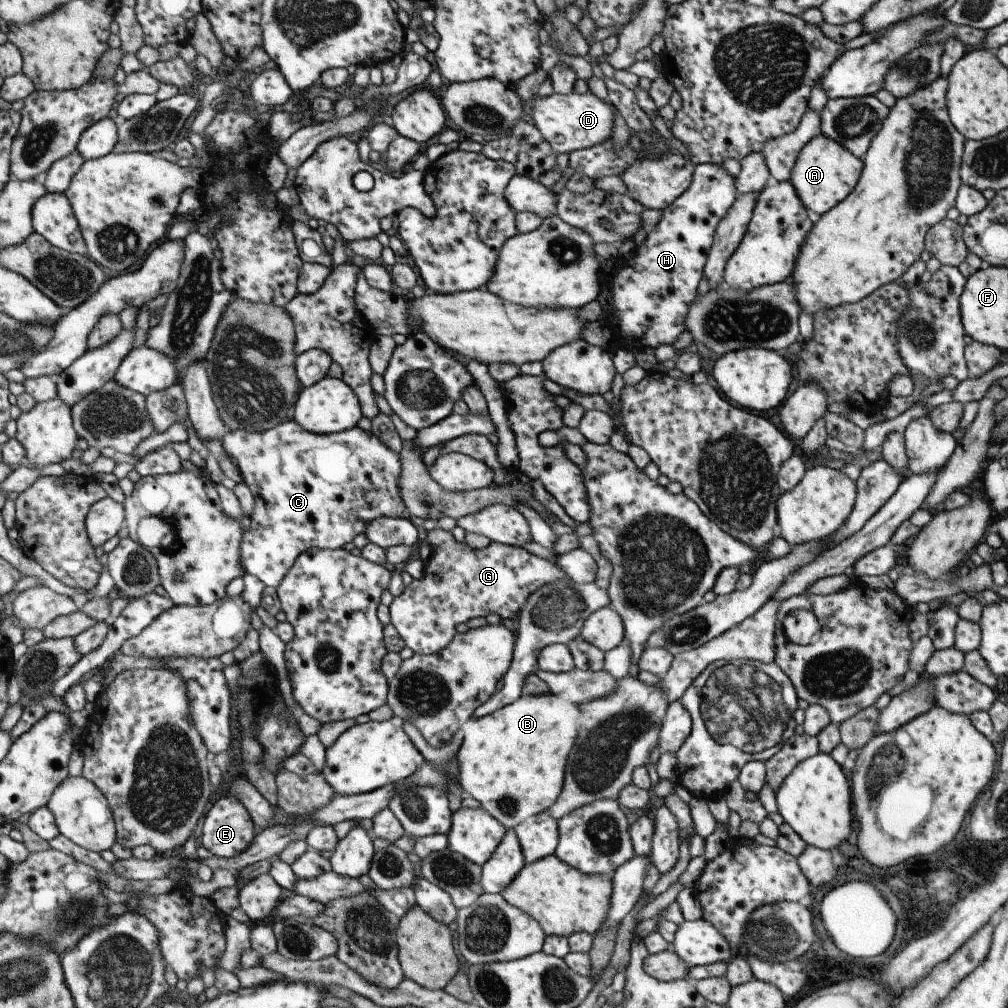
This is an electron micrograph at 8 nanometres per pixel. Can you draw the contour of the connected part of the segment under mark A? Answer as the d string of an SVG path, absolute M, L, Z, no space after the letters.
M820 135L811 138L799 150L788 181L795 190L795 196L799 198L801 206L814 218L823 215L851 193L861 175L861 168L861 159L855 158L837 142Z

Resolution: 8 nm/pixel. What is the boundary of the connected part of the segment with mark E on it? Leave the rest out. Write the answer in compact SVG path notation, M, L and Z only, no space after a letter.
M225 794L208 811L201 829L201 845L214 856L231 859L251 847L258 836L249 810L235 794Z

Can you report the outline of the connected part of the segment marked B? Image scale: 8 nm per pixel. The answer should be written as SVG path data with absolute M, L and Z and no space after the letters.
M549 692L539 696L523 695L518 701L500 708L497 712L493 712L493 714L483 716L479 719L473 718L472 720L469 720L469 722L463 726L463 732L465 732L464 742L457 754L457 762L459 762L459 783L461 784L465 795L477 800L483 809L486 809L491 816L496 820L499 820L499 822L502 822L509 830L515 830L515 828L523 821L534 817L553 806L563 784L567 755L573 744L575 744L575 739L578 735L579 716L579 709L576 704L563 700L562 697L558 697Z

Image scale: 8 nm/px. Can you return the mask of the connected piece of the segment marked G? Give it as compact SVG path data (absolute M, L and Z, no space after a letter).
M436 528L423 533L422 536L433 550L433 557L426 564L425 578L414 580L406 588L406 592L403 592L402 596L395 597L390 604L392 624L405 640L406 646L416 655L442 652L443 648L447 648L458 635L457 626L473 618L486 617L489 614L497 614L500 620L513 618L515 614L520 614L526 607L527 600L530 600L531 594L543 587L543 584L555 583L555 580L571 582L556 564L533 556L522 547L492 542L488 548L473 549L465 541L459 542L453 534L443 528Z

